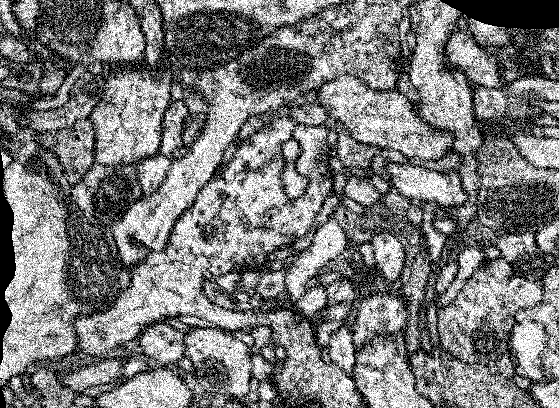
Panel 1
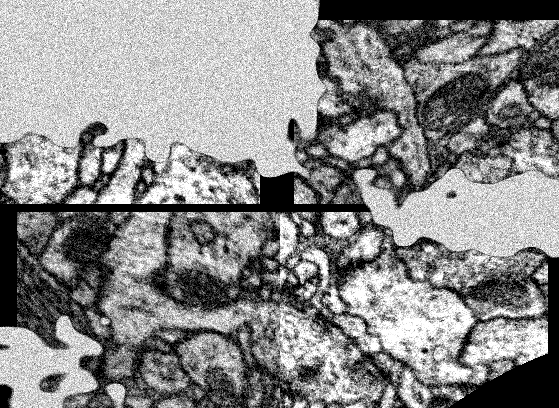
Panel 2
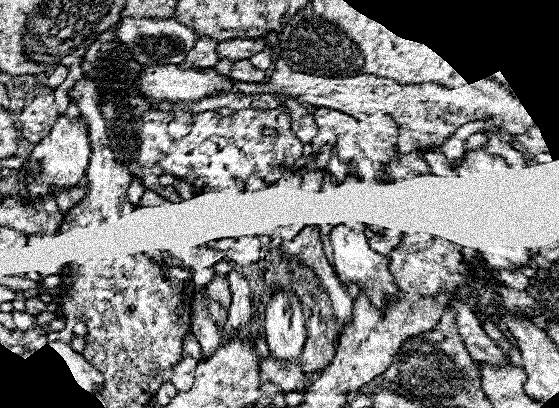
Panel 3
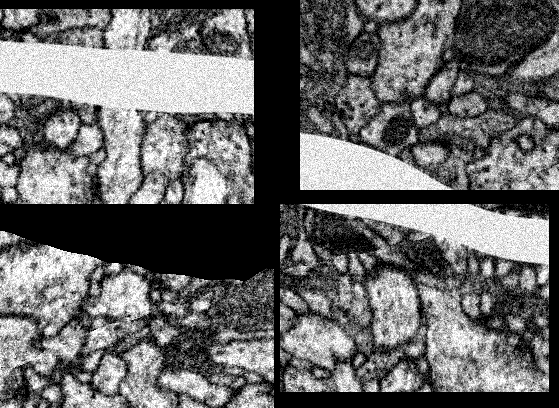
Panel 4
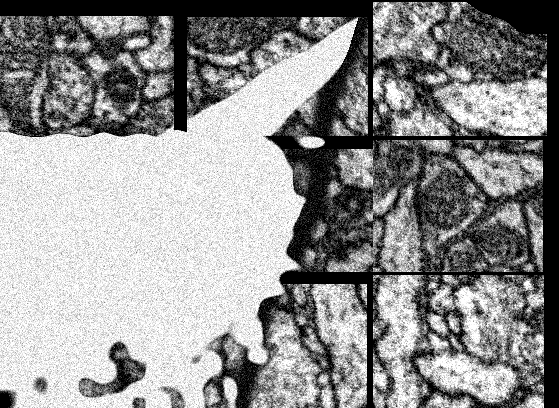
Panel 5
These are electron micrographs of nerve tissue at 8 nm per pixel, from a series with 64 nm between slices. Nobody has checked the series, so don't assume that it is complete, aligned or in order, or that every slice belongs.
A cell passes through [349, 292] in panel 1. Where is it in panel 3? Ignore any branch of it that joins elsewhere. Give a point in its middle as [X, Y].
[220, 289]

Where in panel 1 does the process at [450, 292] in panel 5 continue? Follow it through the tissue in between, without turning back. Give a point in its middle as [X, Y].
[478, 328]

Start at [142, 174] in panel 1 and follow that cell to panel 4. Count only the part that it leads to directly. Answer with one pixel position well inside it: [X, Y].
[425, 114]

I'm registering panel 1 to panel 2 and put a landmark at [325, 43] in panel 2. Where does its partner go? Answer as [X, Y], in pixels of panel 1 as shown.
[418, 86]

